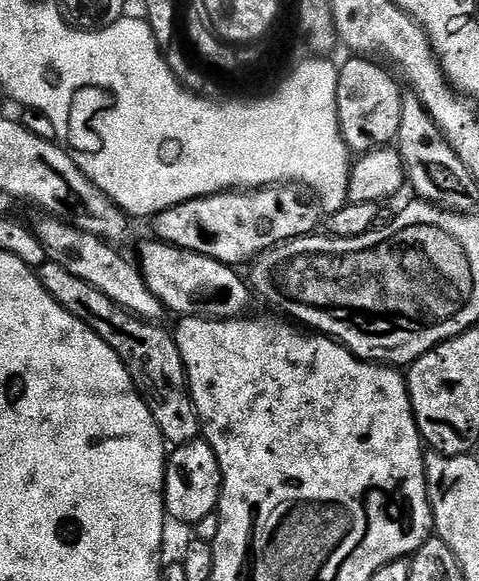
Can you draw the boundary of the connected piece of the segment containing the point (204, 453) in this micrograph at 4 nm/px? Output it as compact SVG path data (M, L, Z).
M205 440L190 441L176 445L170 450L167 467L163 474L163 503L165 512L172 522L184 521L193 527L205 515L216 512L219 504L219 490L223 488L223 476L213 455L213 447Z

